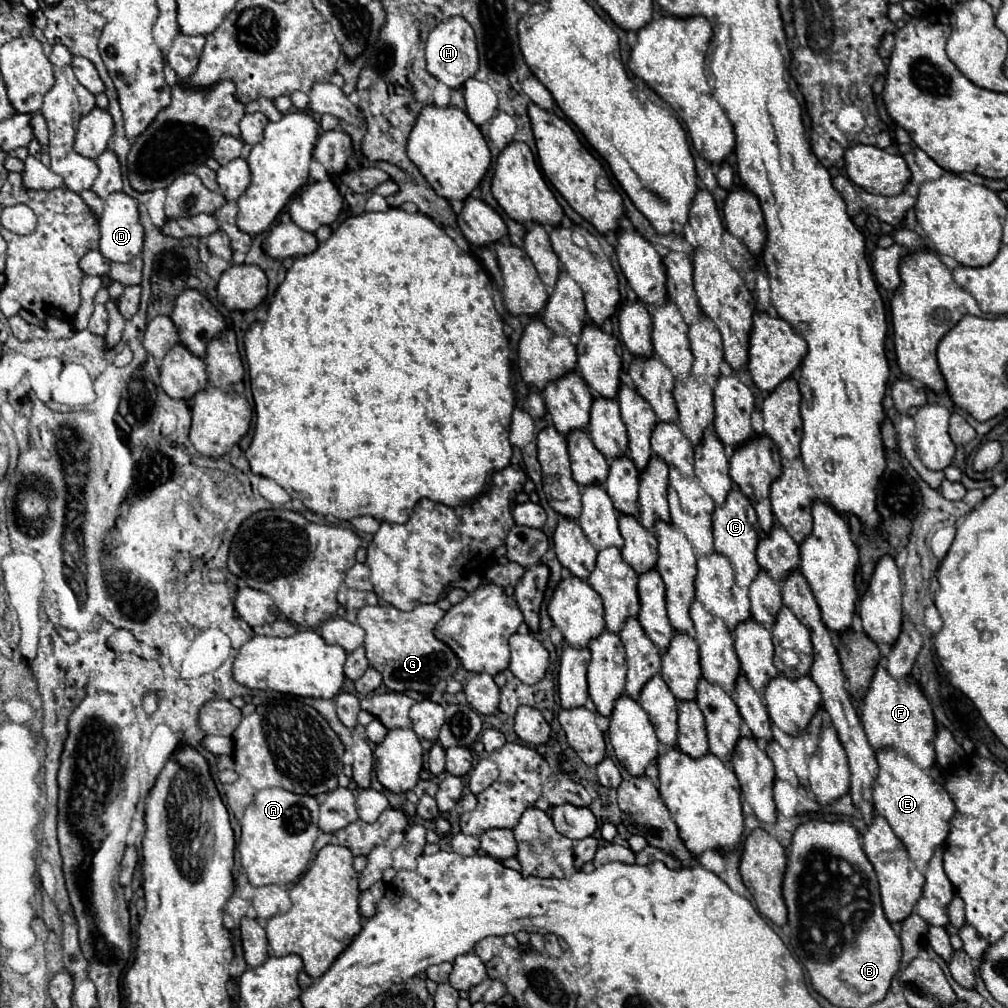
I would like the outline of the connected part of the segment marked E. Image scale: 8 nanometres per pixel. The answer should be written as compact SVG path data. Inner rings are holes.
M879 748L877 750L877 778L873 782L873 808L875 814L887 818L893 832L903 840L911 860L925 872L935 848L939 848L949 832L949 822L955 814L955 804L949 792L927 776L923 770L915 766L905 754L899 754L893 748Z

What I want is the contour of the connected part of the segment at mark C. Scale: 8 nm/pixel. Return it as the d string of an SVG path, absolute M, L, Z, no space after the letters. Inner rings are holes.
M733 488L729 492L729 496L725 498L723 506L715 508L713 536L715 536L715 552L729 558L729 562L733 564L733 570L735 570L735 582L741 588L747 588L759 572L759 564L755 560L755 548L757 548L761 530L759 530L759 520L757 520L755 508L751 506L751 500L739 488Z

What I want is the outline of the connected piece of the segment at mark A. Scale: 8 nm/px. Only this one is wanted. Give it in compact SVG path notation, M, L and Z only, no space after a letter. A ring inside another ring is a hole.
M265 788L255 794L241 818L241 838L235 846L253 886L287 886L307 870L311 848L319 832L317 816L319 802L313 796L293 794L283 788Z

